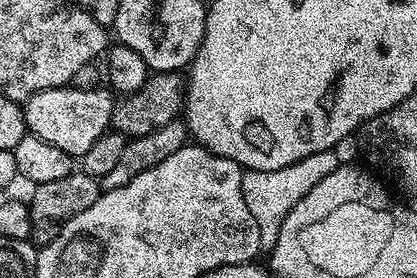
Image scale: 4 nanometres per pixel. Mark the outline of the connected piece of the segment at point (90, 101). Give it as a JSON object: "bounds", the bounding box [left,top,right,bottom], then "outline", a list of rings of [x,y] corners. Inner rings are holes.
{"bounds":[24,85,116,157],"outline":[[[67,85],[47,91],[35,91],[34,96],[24,103],[26,126],[32,134],[75,157],[88,153],[89,147],[96,142],[96,137],[103,135],[111,126],[116,102],[115,96],[105,86],[78,86]]]}

